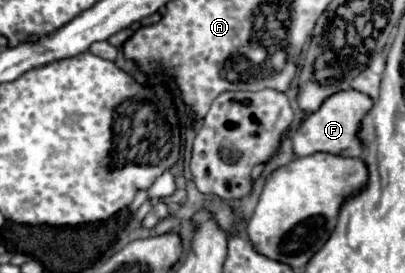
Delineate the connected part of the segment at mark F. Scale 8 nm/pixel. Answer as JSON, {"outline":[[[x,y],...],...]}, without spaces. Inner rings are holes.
{"outline":[[[342,90],[342,92],[332,94],[306,122],[300,124],[300,128],[292,136],[294,154],[310,156],[316,152],[328,152],[328,154],[338,154],[338,156],[346,156],[346,158],[360,158],[364,148],[362,148],[356,132],[358,132],[358,126],[360,126],[364,114],[370,108],[372,108],[372,100],[358,90]]]}

